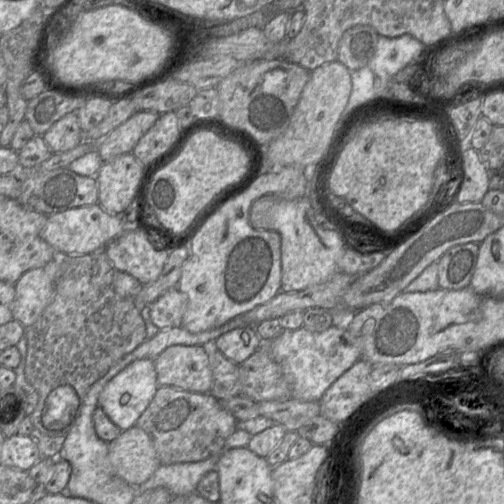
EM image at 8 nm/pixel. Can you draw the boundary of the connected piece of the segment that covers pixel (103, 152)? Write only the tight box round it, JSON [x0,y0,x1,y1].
[96,110,159,162]

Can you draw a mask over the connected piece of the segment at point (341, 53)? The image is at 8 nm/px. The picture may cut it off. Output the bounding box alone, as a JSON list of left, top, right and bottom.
[337,25,379,71]

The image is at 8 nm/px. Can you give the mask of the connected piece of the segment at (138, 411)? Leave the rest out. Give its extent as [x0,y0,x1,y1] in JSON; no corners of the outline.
[98,360,158,431]

